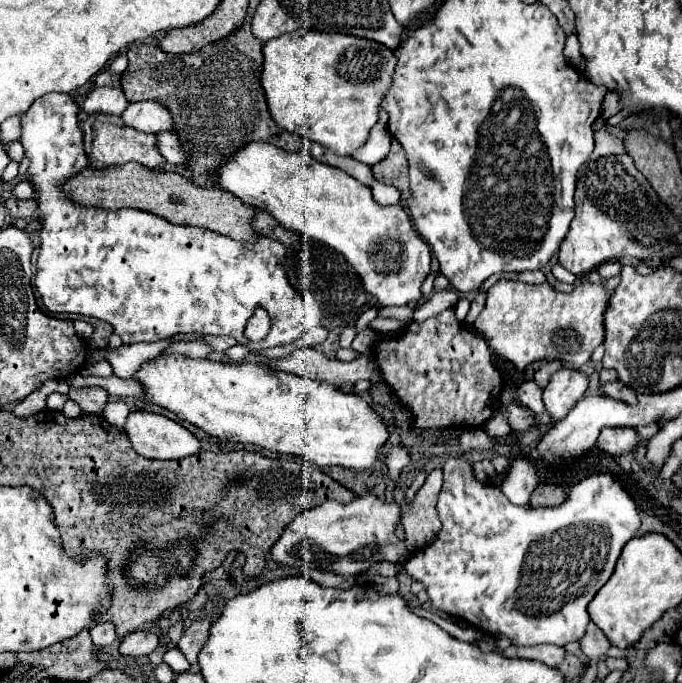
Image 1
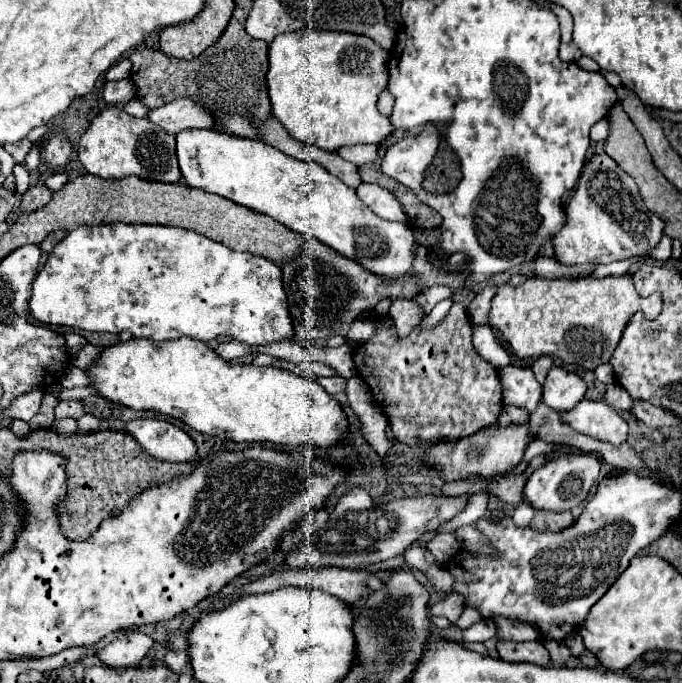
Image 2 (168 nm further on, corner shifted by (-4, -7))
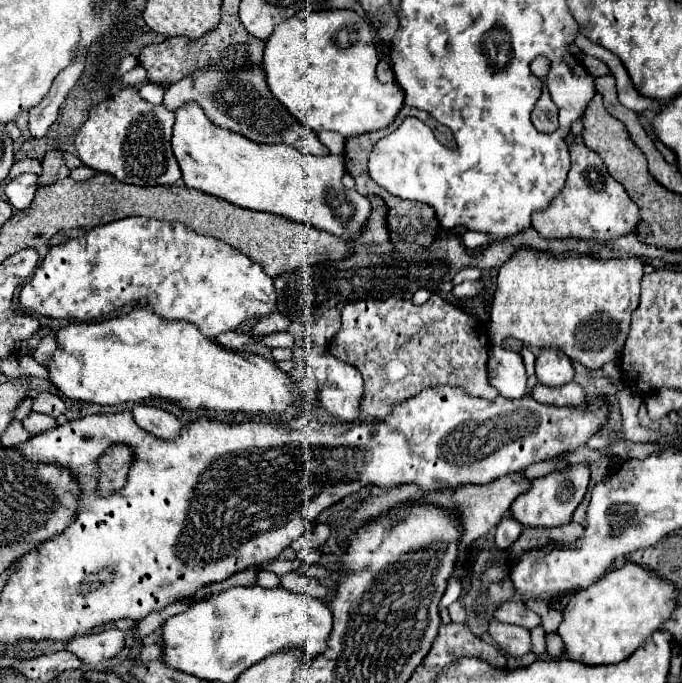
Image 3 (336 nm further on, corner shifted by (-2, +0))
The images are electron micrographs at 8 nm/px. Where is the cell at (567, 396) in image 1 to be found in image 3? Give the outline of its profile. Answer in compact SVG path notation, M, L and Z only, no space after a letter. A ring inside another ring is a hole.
M542 349L536 359L536 377L546 387L562 387L574 379L572 361L558 349Z

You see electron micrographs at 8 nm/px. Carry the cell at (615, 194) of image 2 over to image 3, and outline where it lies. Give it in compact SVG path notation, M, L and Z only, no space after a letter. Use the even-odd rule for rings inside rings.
M574 143L570 147L570 159L572 167L564 189L546 211L532 215L532 227L544 239L594 239L598 243L608 243L636 233L640 223L640 207L634 201L620 205L616 199L606 197L606 165L600 161L600 155L584 143Z

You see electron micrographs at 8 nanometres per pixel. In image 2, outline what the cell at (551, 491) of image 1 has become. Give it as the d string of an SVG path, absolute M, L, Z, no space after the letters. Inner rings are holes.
M536 512L530 528L532 530L550 530L550 532L560 532L564 528L570 528L574 524L572 512Z

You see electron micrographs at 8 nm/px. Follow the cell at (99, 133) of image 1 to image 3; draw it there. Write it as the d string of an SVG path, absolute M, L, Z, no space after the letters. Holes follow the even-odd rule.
M124 87L114 97L108 97L106 101L98 103L90 109L86 123L82 125L78 137L76 137L76 155L84 165L88 165L94 171L104 171L114 175L122 183L132 185L174 185L182 173L178 169L178 161L172 153L172 125L174 125L174 113L166 111L162 105L150 105L146 103L136 87Z

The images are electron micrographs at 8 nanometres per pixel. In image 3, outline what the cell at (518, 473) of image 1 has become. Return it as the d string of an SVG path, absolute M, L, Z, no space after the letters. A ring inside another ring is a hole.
M508 513L502 517L502 521L498 523L496 527L496 535L494 535L494 541L496 541L496 547L498 549L508 549L522 533L522 525Z

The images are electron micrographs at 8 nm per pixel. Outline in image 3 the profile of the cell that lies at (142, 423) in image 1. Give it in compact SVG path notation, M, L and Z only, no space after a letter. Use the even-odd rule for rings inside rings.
M136 405L132 409L132 415L134 415L138 427L142 427L146 433L150 433L150 435L154 435L158 439L172 441L172 439L180 437L182 423L168 411L162 411L158 407Z

